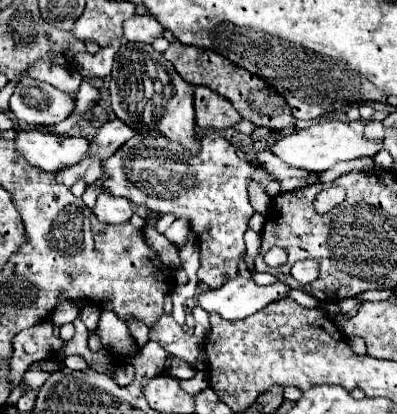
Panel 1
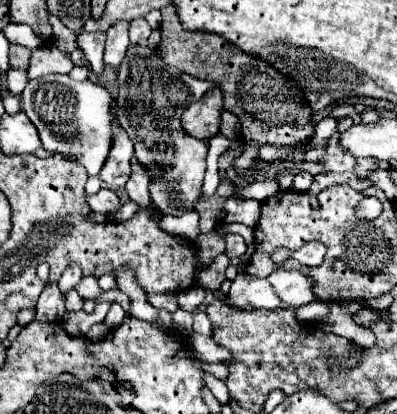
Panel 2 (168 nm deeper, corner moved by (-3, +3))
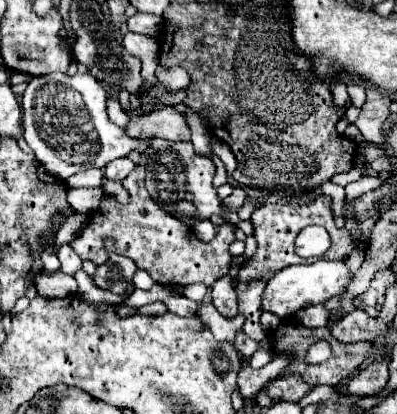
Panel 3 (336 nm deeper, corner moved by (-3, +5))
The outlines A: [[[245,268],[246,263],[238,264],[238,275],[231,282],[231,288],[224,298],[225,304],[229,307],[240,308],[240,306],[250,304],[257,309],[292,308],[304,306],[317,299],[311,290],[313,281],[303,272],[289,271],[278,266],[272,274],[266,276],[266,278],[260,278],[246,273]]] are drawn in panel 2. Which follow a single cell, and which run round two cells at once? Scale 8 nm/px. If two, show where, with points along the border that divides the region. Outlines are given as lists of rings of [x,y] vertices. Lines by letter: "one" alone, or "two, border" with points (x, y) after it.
A: one

